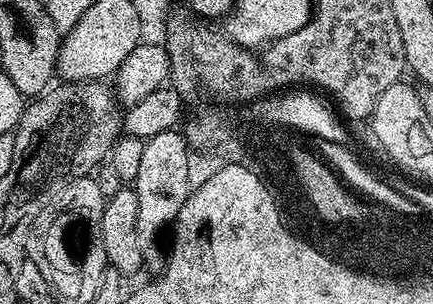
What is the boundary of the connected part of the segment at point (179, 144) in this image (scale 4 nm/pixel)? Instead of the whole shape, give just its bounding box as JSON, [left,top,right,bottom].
[133,130,192,274]

